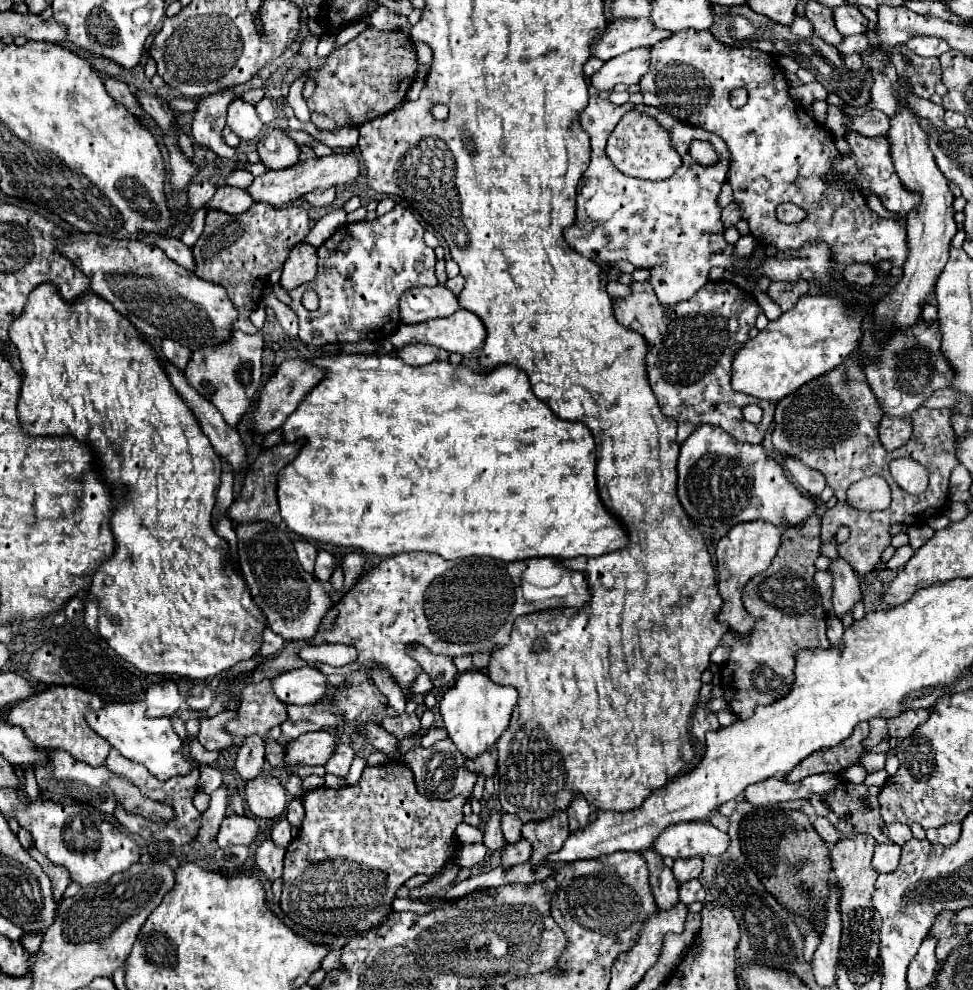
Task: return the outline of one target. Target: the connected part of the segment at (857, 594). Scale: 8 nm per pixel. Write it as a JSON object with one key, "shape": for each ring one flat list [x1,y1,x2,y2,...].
{"shape":[[844,558,832,560,832,564,828,566,828,572,832,576,832,592,834,592,832,594,832,604,834,604,834,612,836,612,838,618,842,618,842,614,852,612,856,602,862,600,858,576,856,576,852,566]]}

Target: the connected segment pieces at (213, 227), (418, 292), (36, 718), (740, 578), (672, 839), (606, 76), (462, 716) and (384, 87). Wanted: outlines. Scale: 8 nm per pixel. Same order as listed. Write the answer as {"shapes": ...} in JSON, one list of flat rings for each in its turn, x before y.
{"shapes":[[[252,204,246,212,238,216,230,216,224,212,208,212,206,226,198,242,192,246,194,254,194,274,198,270,202,278,208,278,228,290,228,298,238,310,238,320,234,320,232,328,242,330,246,334,256,334,258,328,250,322,252,310,258,308,260,298,264,296,268,274,272,270,280,270,286,262,288,250,292,244,300,242,308,234,308,214,300,206,282,206,274,208,268,204]],[[446,286,410,288,400,296,402,324,420,324,430,318,444,318,460,310,458,298]],[[60,684,60,686,48,686,44,692,38,692,18,704,12,706,8,714,8,722,22,728,26,736,42,746,42,748,58,748,70,752,76,760,82,760,90,766,102,766,108,758,110,744,102,740,88,724,84,714,102,710,106,702,98,694,90,694,86,690,80,690,76,686]],[[750,520,750,522,740,522,736,524,724,538,720,538,720,542,716,544,716,562,718,562,718,592,724,600,722,604,722,612,718,614,720,622,728,622,732,630,736,630,738,634,746,634,752,626,754,626,754,618,746,612,740,594,742,588,746,584,746,580,750,580,750,576,756,576,758,572,764,572,772,558,778,552,778,546,782,542,782,534,786,532,786,524,766,524,764,520]],[[682,822,664,828,654,840,652,850,660,856,688,858,688,856,718,856,726,852,730,838,710,822]],[[634,48,624,52,608,62,590,78,592,86,600,92,612,92,618,84,638,84,640,78,648,72,650,66,650,48]],[[468,670,460,674,454,686,442,694,438,702,438,710,442,714,444,726,448,728,450,740,466,758,474,758,482,754,488,746,492,746,498,740,498,736,506,730,516,700,518,700,518,692,514,686,496,684,488,678,488,674,480,670]],[[366,28,360,36,334,50,326,64,312,74,316,80,316,94,306,100,311,112,332,118,338,128,360,126,372,118,392,112,406,100,406,92,414,80,418,58,412,40,404,32,378,32]]]}

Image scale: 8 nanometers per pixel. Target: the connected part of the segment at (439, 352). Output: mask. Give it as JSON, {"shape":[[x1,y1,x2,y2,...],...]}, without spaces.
{"shape":[[410,344,398,350,398,358,402,358,410,366,424,366,438,359,447,359,449,356,447,351,426,344]]}

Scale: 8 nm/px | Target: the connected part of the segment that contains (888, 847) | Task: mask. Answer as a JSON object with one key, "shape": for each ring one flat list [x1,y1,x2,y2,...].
{"shape":[[884,842,884,844,876,844,876,850,874,850,874,868,882,874,882,872,894,872,894,868,898,866,898,860,900,860,900,846,894,844,894,842]]}

